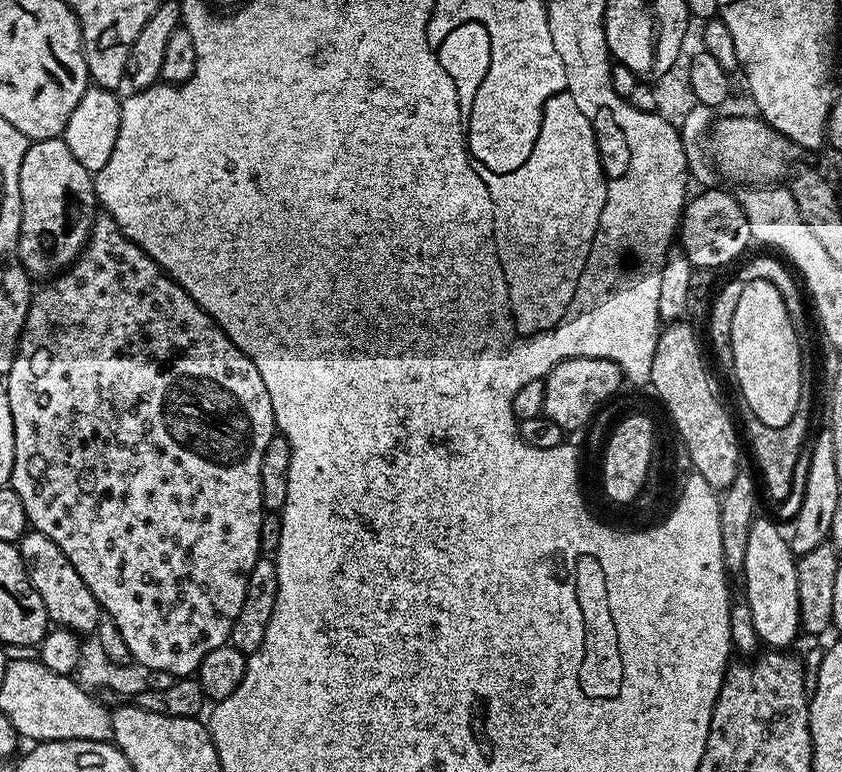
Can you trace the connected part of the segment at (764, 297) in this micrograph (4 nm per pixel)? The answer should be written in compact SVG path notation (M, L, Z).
M765 280L747 281L739 289L737 305L734 306L732 330L734 380L740 387L740 396L744 399L743 407L753 412L762 424L781 428L794 418L794 410L798 410L798 398L802 387L802 370L800 369L800 343L798 334L790 322L790 314L786 310L786 302L778 290Z

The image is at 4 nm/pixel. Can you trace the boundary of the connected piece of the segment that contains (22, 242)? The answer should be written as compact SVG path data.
M64 139L31 141L20 167L20 233L16 247L16 256L29 277L47 281L65 272L84 249L97 215L98 201L93 173L88 172L86 166L74 158L74 154L70 154L70 146L66 146Z

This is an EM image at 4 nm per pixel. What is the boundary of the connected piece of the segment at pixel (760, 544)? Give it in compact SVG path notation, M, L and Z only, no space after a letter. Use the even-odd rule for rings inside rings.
M757 518L750 526L750 543L746 546L746 562L742 579L744 579L743 595L750 606L750 614L754 614L754 630L760 635L761 645L772 650L788 650L793 646L796 635L801 635L800 611L798 610L798 574L796 561L798 557L792 552L787 535L780 533L780 528L772 520Z

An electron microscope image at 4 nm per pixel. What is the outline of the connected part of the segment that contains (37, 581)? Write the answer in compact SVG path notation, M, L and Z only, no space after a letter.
M35 530L25 532L18 547L34 590L38 590L38 594L42 594L42 602L46 602L49 621L61 629L77 634L95 633L102 609L94 594L90 594L90 586L86 586L78 570L70 566L70 558L66 558L66 554L62 554L62 550L58 550L58 546L54 546L54 542L46 538L46 534Z

